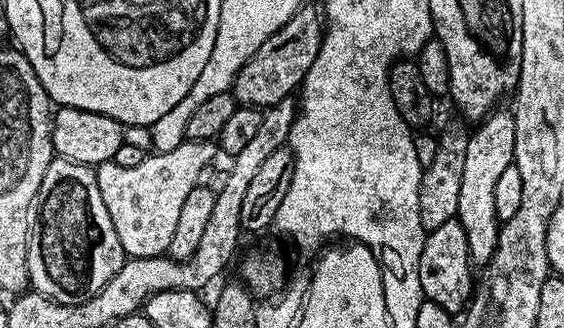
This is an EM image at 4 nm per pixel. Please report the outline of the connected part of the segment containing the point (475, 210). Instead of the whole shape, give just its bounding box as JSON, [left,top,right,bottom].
[455,108,515,264]

